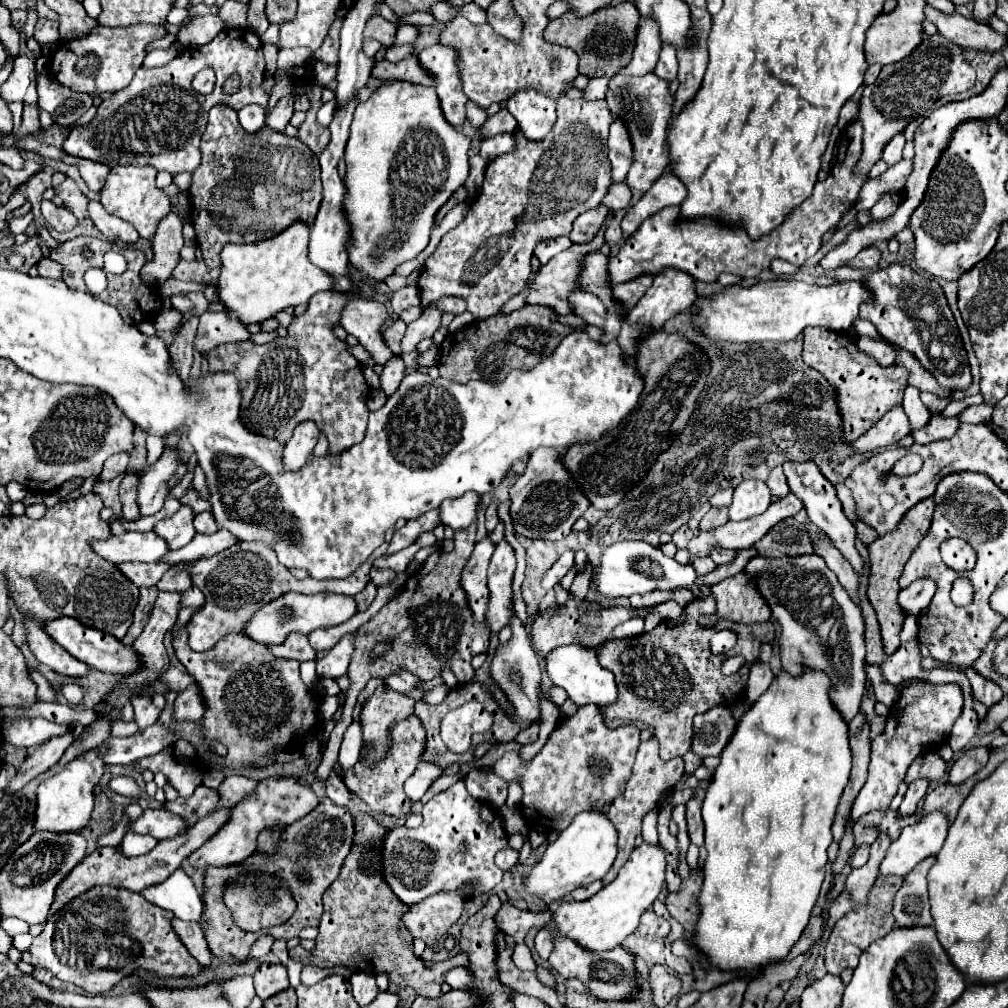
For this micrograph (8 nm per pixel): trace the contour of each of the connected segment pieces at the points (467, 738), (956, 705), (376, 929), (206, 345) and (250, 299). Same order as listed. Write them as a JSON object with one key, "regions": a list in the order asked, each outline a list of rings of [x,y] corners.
{"regions":[[[[470,701],[442,719],[442,739],[452,753],[466,753],[472,747],[472,735],[490,731],[492,724],[492,715],[478,701]]],[[[908,679],[908,687],[900,691],[900,697],[896,705],[892,707],[886,729],[882,735],[878,735],[872,741],[872,759],[870,759],[870,773],[868,781],[862,787],[862,791],[856,797],[856,803],[852,807],[852,821],[856,821],[860,815],[876,809],[888,809],[892,797],[898,791],[898,785],[902,783],[910,763],[924,751],[926,747],[936,747],[952,731],[954,721],[960,717],[964,707],[962,689],[956,683],[946,685],[932,685],[920,679]]],[[[358,813],[354,819],[356,843],[352,845],[352,851],[344,861],[338,879],[324,893],[324,915],[320,921],[320,935],[316,937],[316,947],[312,951],[294,949],[292,957],[318,967],[346,965],[354,971],[358,969],[364,973],[384,971],[394,983],[410,985],[422,997],[438,997],[446,971],[458,965],[466,965],[466,955],[454,955],[444,963],[426,965],[414,954],[414,939],[400,923],[404,905],[392,895],[392,891],[388,891],[388,887],[384,887],[384,879],[380,879],[378,843],[380,835],[384,835],[386,829],[380,827],[368,813]]],[[[206,311],[200,315],[200,325],[194,337],[194,347],[200,353],[208,353],[222,343],[246,341],[248,337],[250,333],[244,329],[244,325],[238,319],[232,319],[226,313]]],[[[294,221],[276,237],[244,245],[228,243],[222,249],[222,273],[216,289],[220,301],[234,311],[242,323],[262,323],[286,307],[306,305],[316,291],[332,289],[332,275],[308,259],[308,239],[308,223]]]]}

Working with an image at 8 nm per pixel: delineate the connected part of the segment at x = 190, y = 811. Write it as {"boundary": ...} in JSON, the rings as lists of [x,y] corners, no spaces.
{"boundary":[[[200,785],[194,795],[190,797],[178,797],[176,801],[166,801],[164,809],[172,811],[174,815],[180,815],[188,827],[196,825],[196,821],[204,819],[206,815],[210,815],[212,811],[216,811],[218,807],[218,791],[216,789],[208,789],[204,785]]]}

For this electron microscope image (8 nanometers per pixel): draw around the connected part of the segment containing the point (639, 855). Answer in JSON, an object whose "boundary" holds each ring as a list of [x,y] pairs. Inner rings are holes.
{"boundary":[[[642,843],[630,855],[630,859],[620,869],[618,877],[602,887],[596,895],[586,901],[562,901],[554,911],[556,929],[562,935],[570,935],[582,947],[590,951],[606,951],[620,945],[640,923],[642,913],[646,913],[654,901],[658,899],[660,891],[666,887],[666,857],[660,845]]]}

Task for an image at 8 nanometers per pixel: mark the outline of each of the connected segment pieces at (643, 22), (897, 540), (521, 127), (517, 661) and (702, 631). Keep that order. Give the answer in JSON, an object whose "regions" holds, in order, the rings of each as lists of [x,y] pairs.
{"regions":[[[[640,19],[640,31],[636,37],[636,51],[632,61],[618,71],[624,77],[642,77],[654,71],[658,63],[662,43],[658,37],[658,25],[652,19]]],[[[928,497],[928,499],[924,499],[924,503],[918,503],[912,511],[908,511],[908,515],[904,515],[904,523],[900,523],[900,527],[896,527],[896,531],[892,531],[892,535],[884,535],[868,545],[868,557],[870,557],[868,599],[870,599],[872,607],[876,609],[876,617],[882,627],[882,641],[884,641],[886,653],[894,653],[900,647],[900,629],[904,623],[904,613],[900,611],[900,605],[896,603],[896,595],[900,591],[898,577],[904,569],[904,563],[916,549],[916,545],[928,533],[930,523],[932,523],[932,513],[934,513],[934,503],[932,503],[932,497]]],[[[518,91],[508,99],[506,109],[514,115],[518,131],[522,131],[528,141],[544,139],[556,123],[556,103],[544,99],[538,91]]],[[[512,609],[512,617],[510,617],[508,627],[512,629],[512,637],[506,643],[498,643],[498,649],[496,649],[492,663],[490,663],[490,679],[502,689],[502,693],[506,695],[510,705],[514,707],[518,719],[540,725],[542,723],[542,715],[540,715],[542,667],[540,667],[540,661],[532,649],[532,643],[528,637],[528,627],[520,621],[520,617],[516,615],[514,609]]],[[[710,595],[708,599],[694,599],[684,607],[680,625],[666,627],[658,625],[650,633],[642,633],[640,637],[630,637],[622,641],[606,641],[598,651],[598,663],[610,669],[616,675],[620,697],[616,703],[604,707],[604,717],[610,727],[614,723],[638,723],[652,731],[660,743],[660,757],[674,759],[682,757],[690,749],[692,737],[692,717],[708,711],[716,705],[730,705],[734,699],[740,699],[746,689],[748,679],[748,663],[758,661],[760,645],[774,641],[772,623],[754,623],[754,625],[716,625],[716,629],[730,629],[736,633],[736,647],[726,655],[744,655],[746,665],[742,665],[734,675],[724,677],[720,673],[720,663],[724,655],[714,655],[708,643],[710,627],[700,625],[702,615],[712,615],[716,611],[716,601]]]]}

